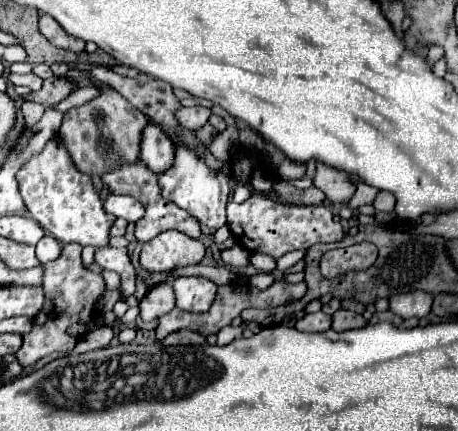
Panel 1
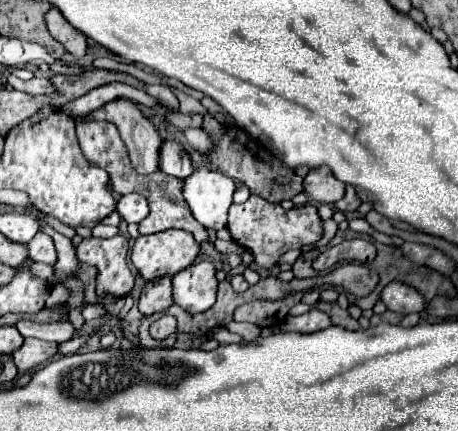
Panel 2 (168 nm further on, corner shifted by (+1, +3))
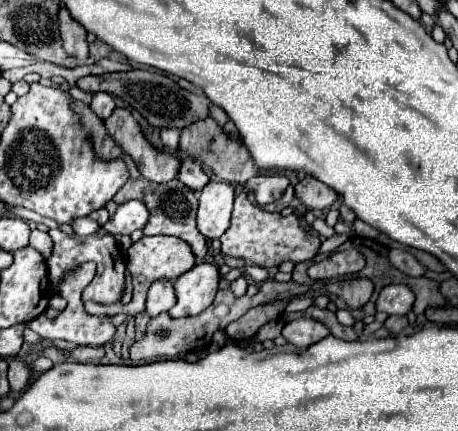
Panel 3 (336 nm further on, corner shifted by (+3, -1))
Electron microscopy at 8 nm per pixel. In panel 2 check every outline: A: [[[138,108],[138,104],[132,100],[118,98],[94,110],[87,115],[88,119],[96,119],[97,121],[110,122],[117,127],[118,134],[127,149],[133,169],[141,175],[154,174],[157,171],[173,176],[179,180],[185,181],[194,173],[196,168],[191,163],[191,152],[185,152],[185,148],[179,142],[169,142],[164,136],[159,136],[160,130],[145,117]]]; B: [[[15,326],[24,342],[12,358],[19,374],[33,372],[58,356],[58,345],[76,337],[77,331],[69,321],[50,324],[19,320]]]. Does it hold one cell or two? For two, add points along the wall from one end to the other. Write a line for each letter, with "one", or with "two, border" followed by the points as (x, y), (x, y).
A: two, border (165, 139), (159, 151), (160, 170)
B: two, border (24, 338), (32, 336), (54, 341), (57, 345)

